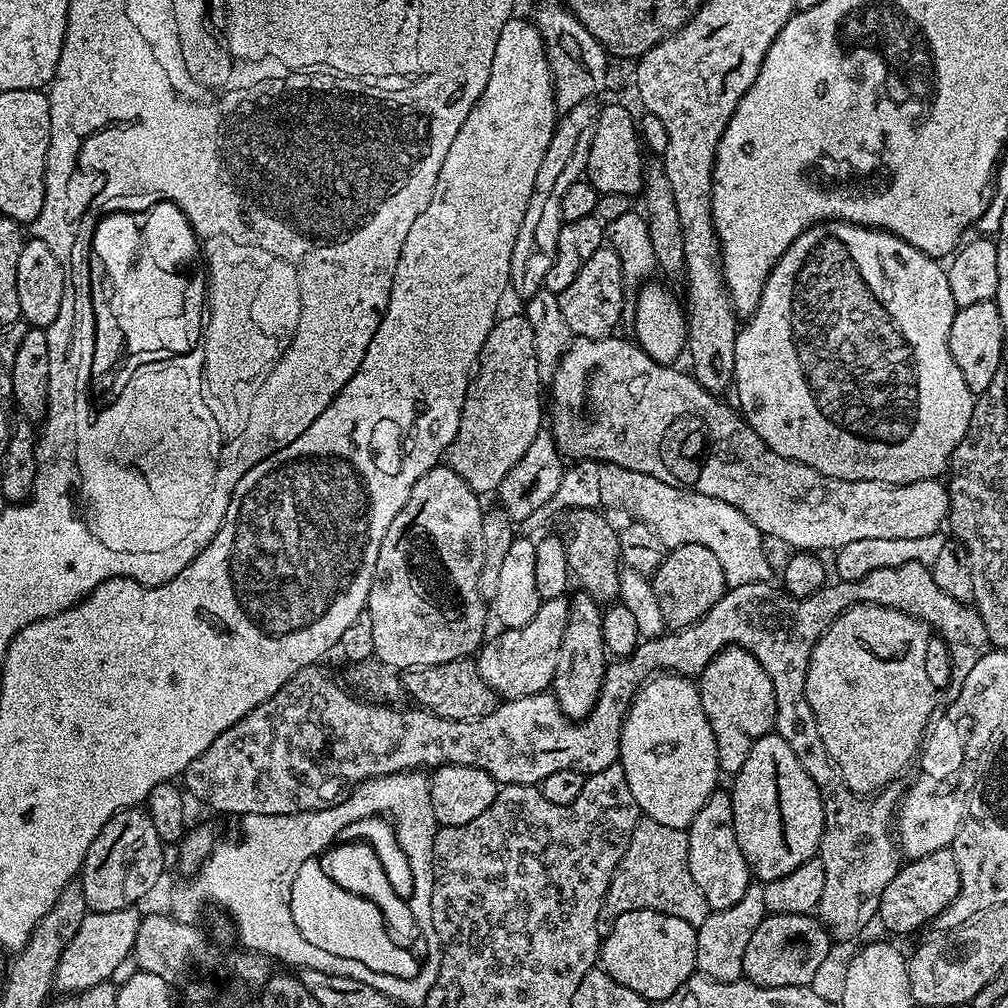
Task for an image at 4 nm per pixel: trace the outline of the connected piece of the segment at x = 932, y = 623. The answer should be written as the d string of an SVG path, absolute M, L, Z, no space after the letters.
M916 561L908 562L904 565L904 574L904 578L908 578L908 600L902 602L898 610L917 616L935 635L937 632L944 639L944 644L948 647L948 656L952 659L952 672L956 678L970 674L970 670L974 670L974 662L978 662L978 658L982 658L990 650L986 622L971 603L950 598L950 594L946 594L946 590L942 590L938 582L934 582L931 567Z

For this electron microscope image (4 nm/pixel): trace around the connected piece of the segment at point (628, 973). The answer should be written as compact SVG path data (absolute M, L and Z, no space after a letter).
M630 910L611 921L600 945L599 963L622 986L649 1002L665 1000L697 971L696 929L682 918L654 910Z

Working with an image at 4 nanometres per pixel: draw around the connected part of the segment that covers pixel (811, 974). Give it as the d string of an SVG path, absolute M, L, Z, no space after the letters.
M768 914L754 930L746 946L744 976L751 984L763 988L778 986L811 985L820 967L828 960L828 951L834 945L833 937L815 915L809 914Z

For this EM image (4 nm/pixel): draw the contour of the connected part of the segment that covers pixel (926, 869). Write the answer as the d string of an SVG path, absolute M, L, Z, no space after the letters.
M948 848L926 854L925 857L909 859L896 873L896 877L882 890L882 902L878 913L879 923L884 923L888 932L897 932L904 936L907 932L916 932L923 924L931 925L950 902L960 893L960 875L958 862Z

